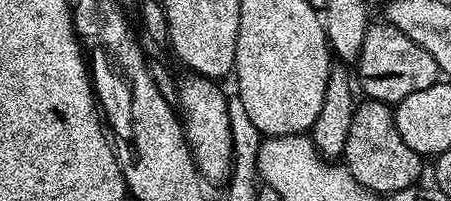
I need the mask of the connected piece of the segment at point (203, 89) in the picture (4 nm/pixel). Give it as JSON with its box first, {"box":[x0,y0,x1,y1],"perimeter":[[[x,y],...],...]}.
{"box":[178,75,233,182],"perimeter":[[[189,75],[179,83],[178,110],[183,121],[186,142],[194,153],[198,173],[207,182],[227,181],[232,170],[233,141],[228,118],[227,95],[215,81]]]}

